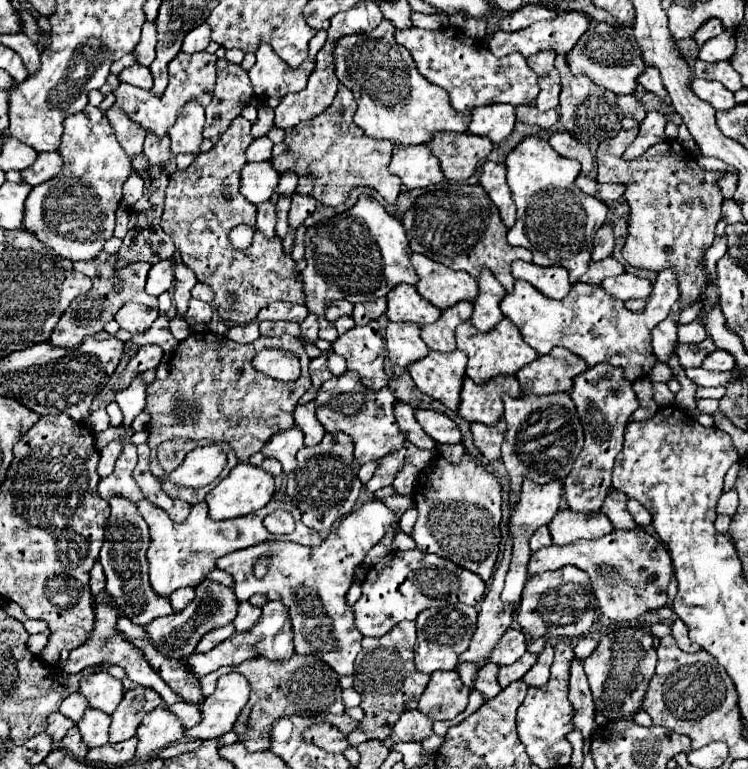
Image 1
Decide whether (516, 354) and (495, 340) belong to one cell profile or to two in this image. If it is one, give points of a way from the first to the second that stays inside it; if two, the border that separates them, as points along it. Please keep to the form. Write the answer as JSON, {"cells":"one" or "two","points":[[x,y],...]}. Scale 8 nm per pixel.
{"cells":"one","points":[[508,342]]}

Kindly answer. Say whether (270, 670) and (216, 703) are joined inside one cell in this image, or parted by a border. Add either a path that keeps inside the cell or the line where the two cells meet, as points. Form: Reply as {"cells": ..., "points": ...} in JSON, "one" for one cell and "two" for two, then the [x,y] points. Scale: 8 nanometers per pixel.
{"cells":"two","points":[[229,673],[236,672],[240,675],[243,675],[250,684],[251,693],[248,702],[246,703],[246,706],[242,709],[242,711]]}

